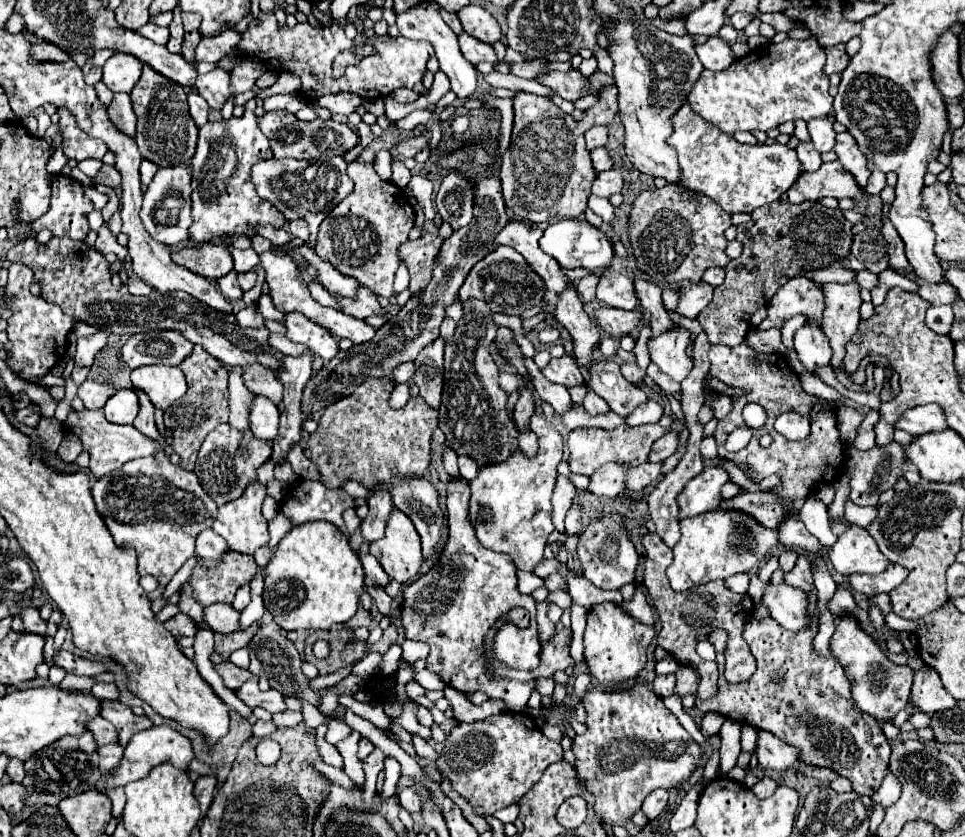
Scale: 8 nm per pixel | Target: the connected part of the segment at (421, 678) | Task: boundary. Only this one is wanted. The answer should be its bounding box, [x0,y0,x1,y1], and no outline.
[414,670,446,690]

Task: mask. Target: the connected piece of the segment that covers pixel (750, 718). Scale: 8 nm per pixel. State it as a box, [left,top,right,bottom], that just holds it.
[674,588,890,796]

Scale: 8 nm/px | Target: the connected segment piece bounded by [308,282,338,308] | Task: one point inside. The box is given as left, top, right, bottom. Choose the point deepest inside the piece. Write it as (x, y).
(317, 291)

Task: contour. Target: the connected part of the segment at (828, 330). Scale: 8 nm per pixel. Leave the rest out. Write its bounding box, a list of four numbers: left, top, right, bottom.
[820,282,860,368]

